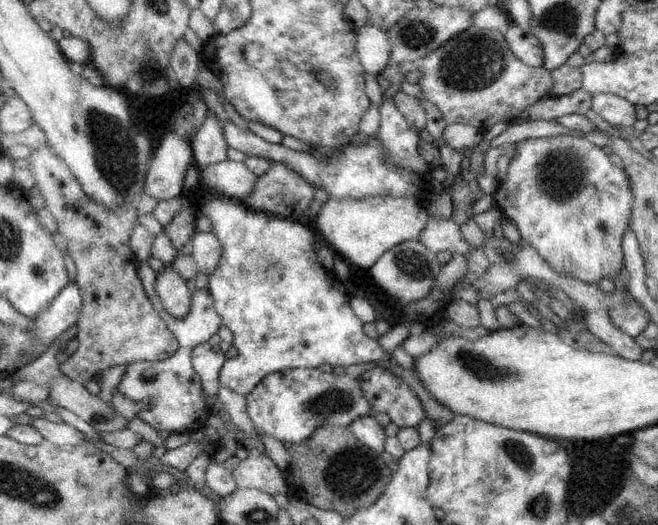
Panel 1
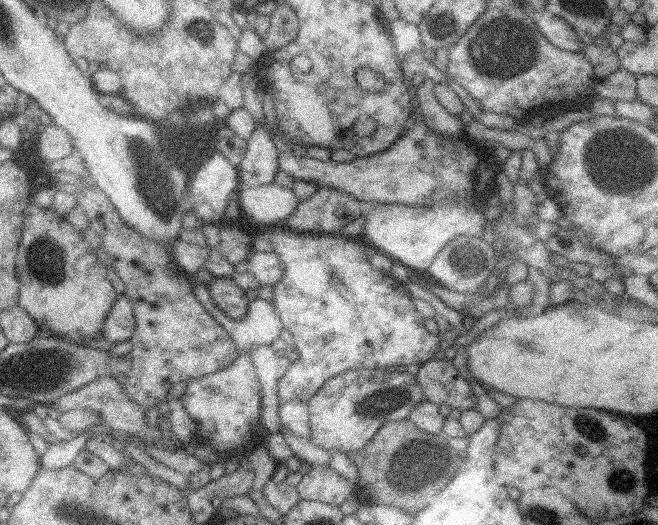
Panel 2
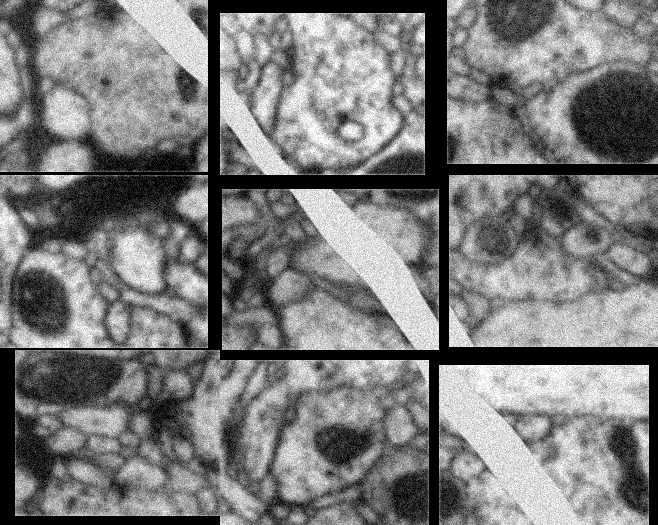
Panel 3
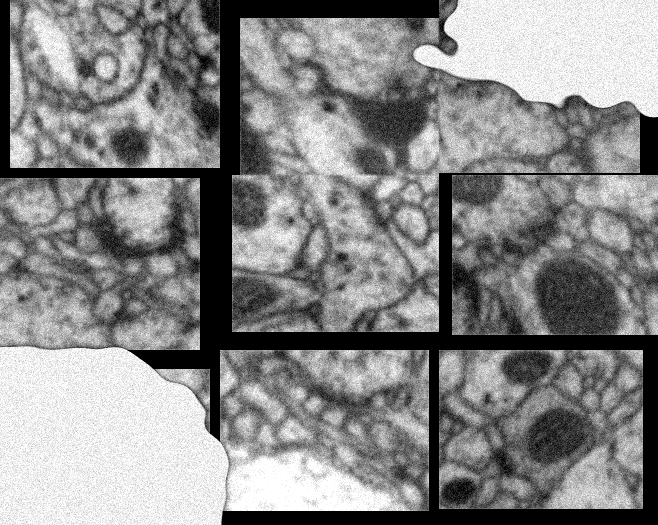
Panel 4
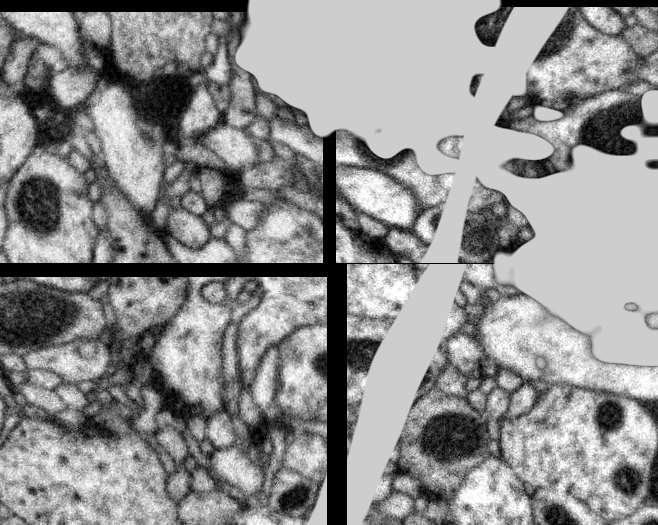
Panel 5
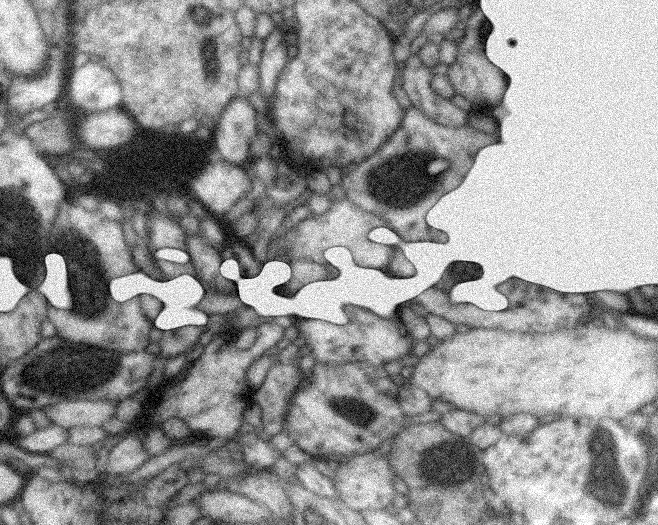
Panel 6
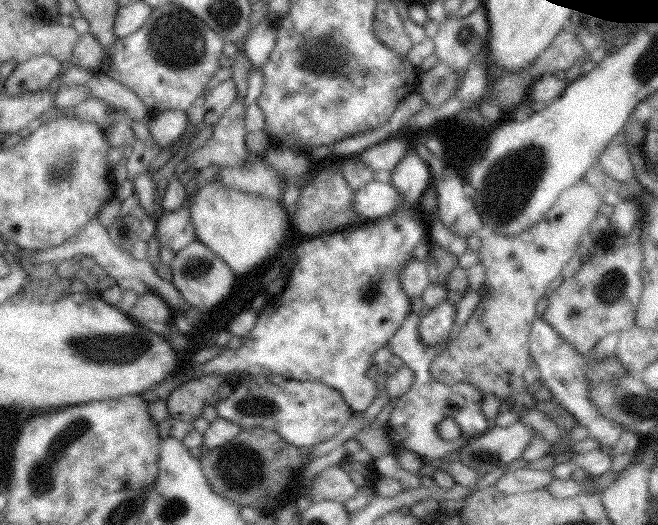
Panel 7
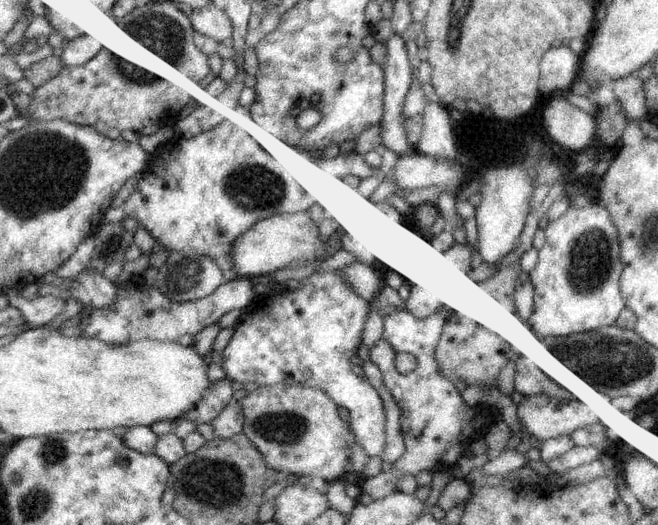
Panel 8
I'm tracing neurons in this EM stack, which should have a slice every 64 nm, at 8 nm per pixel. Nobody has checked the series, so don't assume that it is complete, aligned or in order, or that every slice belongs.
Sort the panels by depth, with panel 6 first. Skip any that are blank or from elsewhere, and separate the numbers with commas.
6, 3, 8, 5, 4, 2, 1, 7

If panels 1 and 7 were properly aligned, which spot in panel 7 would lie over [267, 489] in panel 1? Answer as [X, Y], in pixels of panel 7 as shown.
[313, 498]

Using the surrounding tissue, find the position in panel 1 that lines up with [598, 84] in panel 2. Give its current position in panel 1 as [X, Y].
[559, 101]

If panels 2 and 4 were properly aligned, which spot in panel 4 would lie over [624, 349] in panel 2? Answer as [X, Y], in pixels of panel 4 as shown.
[345, 505]

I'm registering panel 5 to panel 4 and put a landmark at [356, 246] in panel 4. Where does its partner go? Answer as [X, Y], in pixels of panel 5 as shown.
[134, 258]

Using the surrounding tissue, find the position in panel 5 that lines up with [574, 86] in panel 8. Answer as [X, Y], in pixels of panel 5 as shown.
[79, 44]

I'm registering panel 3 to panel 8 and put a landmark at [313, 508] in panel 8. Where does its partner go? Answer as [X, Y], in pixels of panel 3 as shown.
[319, 524]

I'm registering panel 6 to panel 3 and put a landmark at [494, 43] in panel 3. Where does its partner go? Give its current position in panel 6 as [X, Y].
[479, 66]

